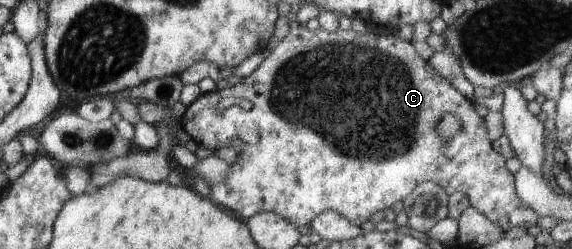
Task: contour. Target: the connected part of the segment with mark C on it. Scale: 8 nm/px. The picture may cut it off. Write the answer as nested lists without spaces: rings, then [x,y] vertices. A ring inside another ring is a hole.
[[[290,22],[289,26],[290,32],[288,35],[276,45],[276,48],[270,55],[266,56],[265,60],[250,75],[245,77],[242,83],[216,89],[210,93],[201,93],[192,104],[187,106],[184,115],[180,119],[183,130],[199,146],[212,149],[215,152],[220,147],[226,146],[238,147],[240,150],[239,161],[230,165],[231,173],[228,179],[222,184],[211,186],[209,199],[222,208],[226,207],[231,213],[238,215],[244,221],[260,212],[274,212],[280,214],[286,221],[289,221],[298,229],[309,226],[323,211],[330,210],[339,213],[350,223],[360,226],[365,221],[368,221],[376,211],[386,212],[397,201],[403,201],[418,184],[432,182],[444,188],[448,195],[452,195],[456,191],[462,191],[468,197],[470,206],[482,213],[482,215],[485,215],[492,223],[501,227],[504,232],[515,227],[523,227],[527,230],[529,227],[536,225],[537,215],[527,205],[524,205],[522,200],[516,195],[515,175],[506,168],[504,157],[492,147],[487,136],[487,127],[483,118],[476,112],[472,100],[462,95],[460,91],[455,90],[454,86],[440,76],[429,62],[423,61],[410,41],[402,40],[394,35],[378,35],[372,31],[368,34],[356,33],[353,30],[338,30],[336,33],[326,33],[322,29],[313,32],[308,30],[306,25],[297,22]],[[222,97],[248,99],[252,103],[252,108],[250,111],[245,111],[239,107],[232,107],[232,109],[228,110],[228,115],[231,115],[230,121],[212,121],[211,117],[214,117],[214,112],[218,111],[218,101]],[[448,112],[460,118],[461,128],[455,139],[452,138],[447,142],[436,133],[435,123],[437,119],[440,119]],[[238,127],[254,128],[260,136],[260,141],[256,145],[242,143],[240,137],[238,137]]]

